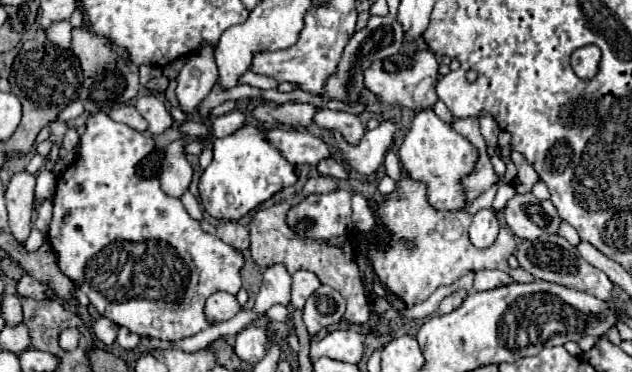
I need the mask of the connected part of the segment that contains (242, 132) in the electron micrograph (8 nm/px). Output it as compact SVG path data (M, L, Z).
M245 124L237 132L215 140L213 154L213 162L201 176L199 192L205 212L217 220L239 220L281 188L297 182L295 166L281 158L281 154L263 138L263 132L257 126Z

